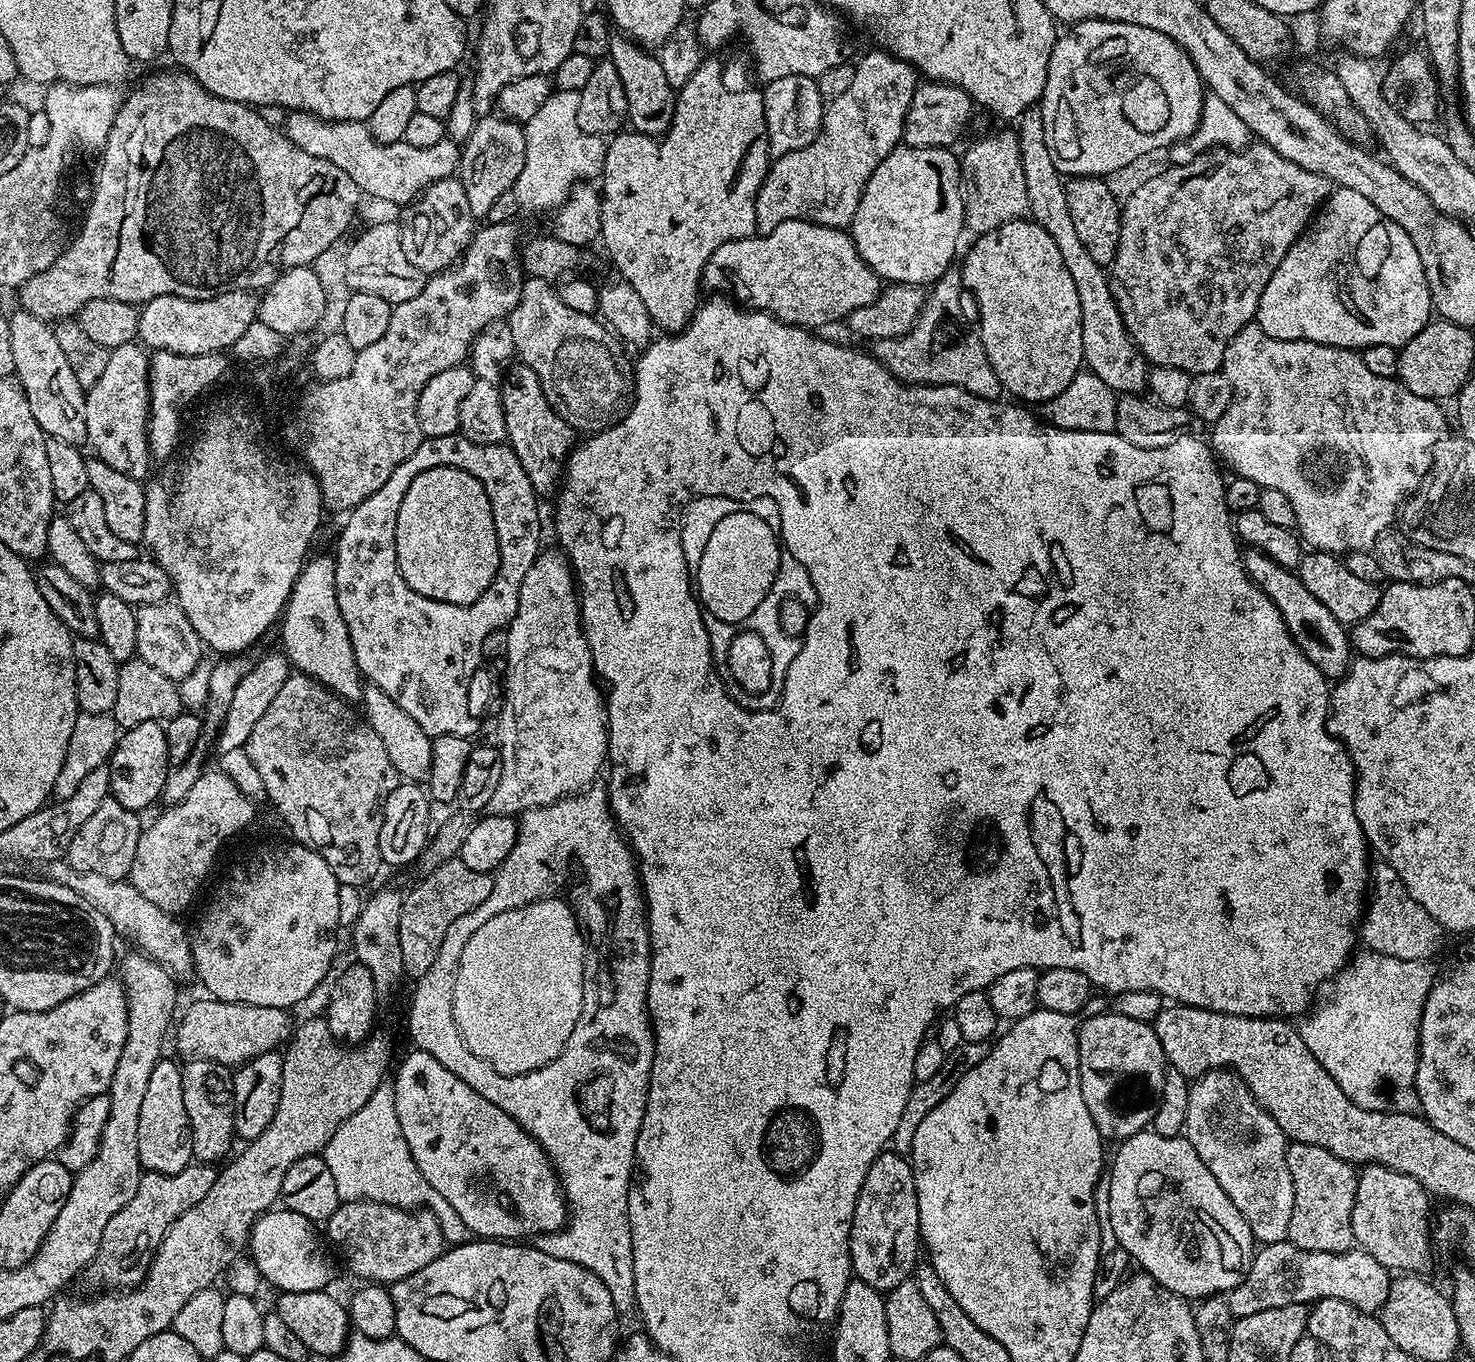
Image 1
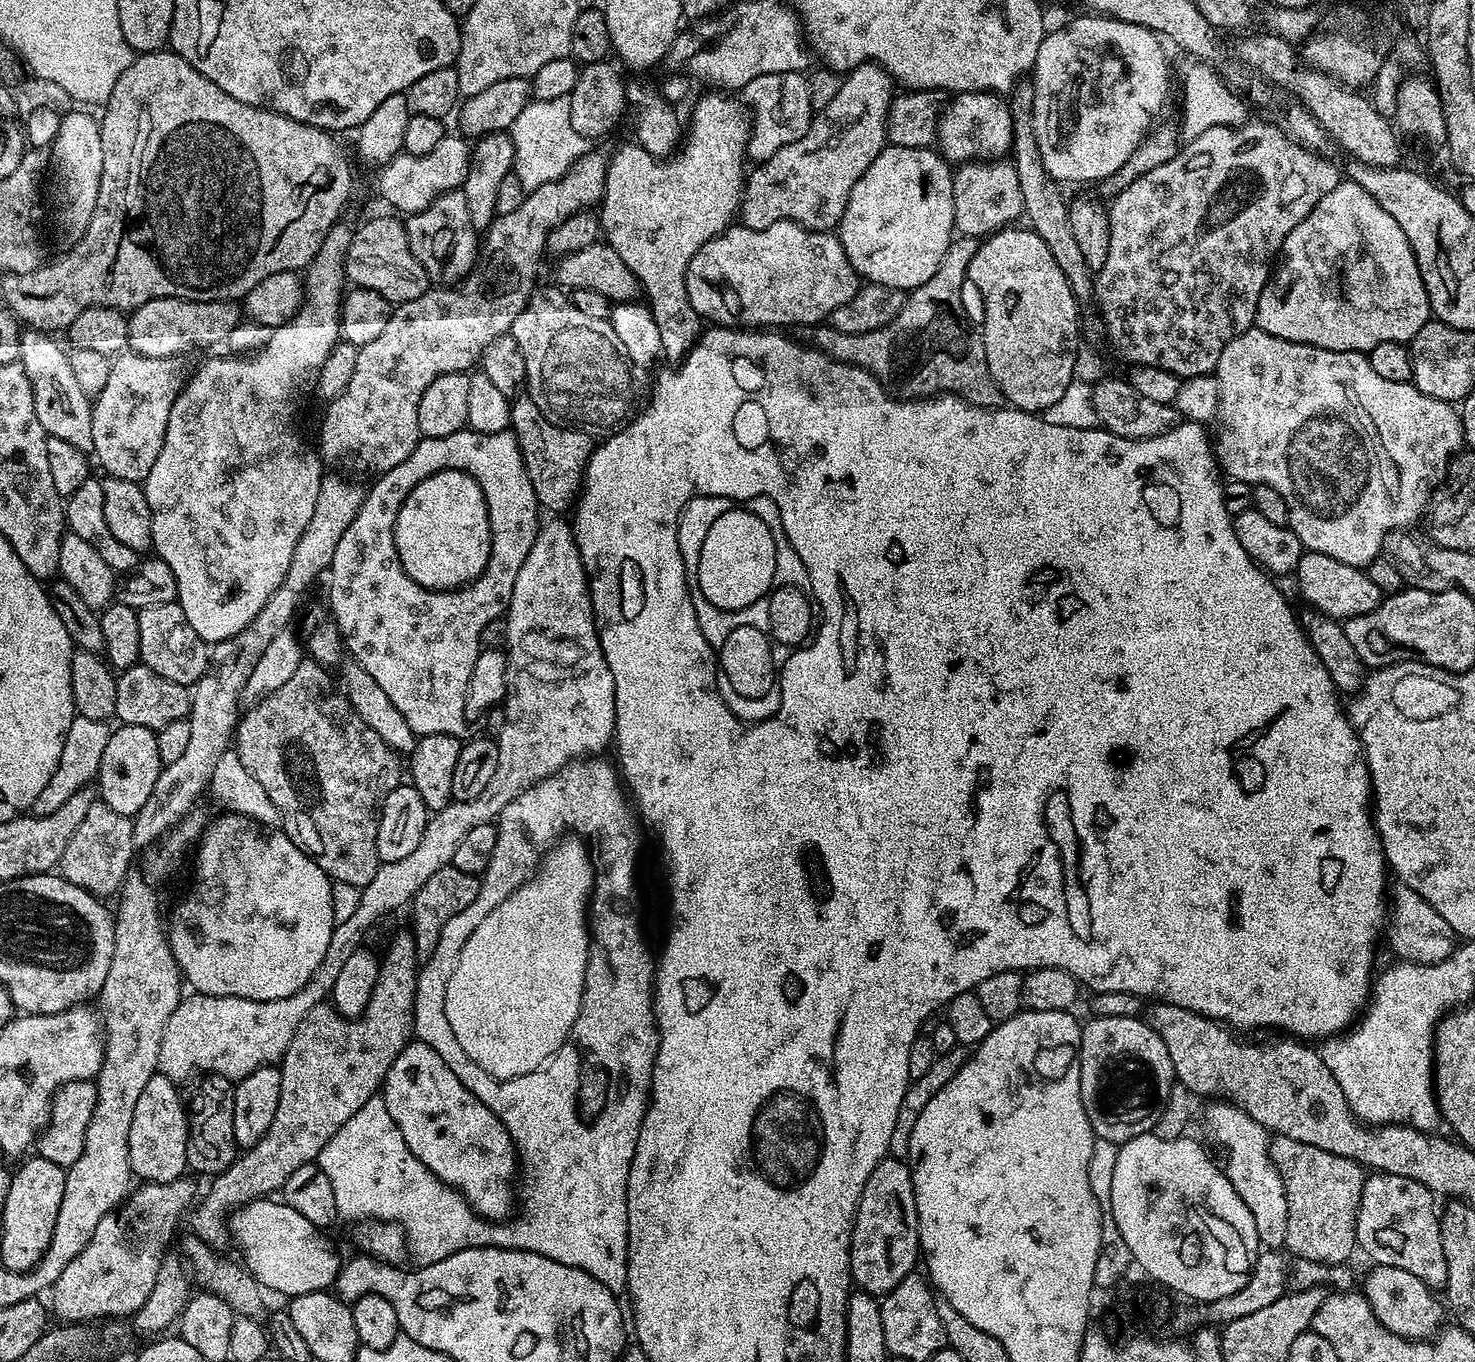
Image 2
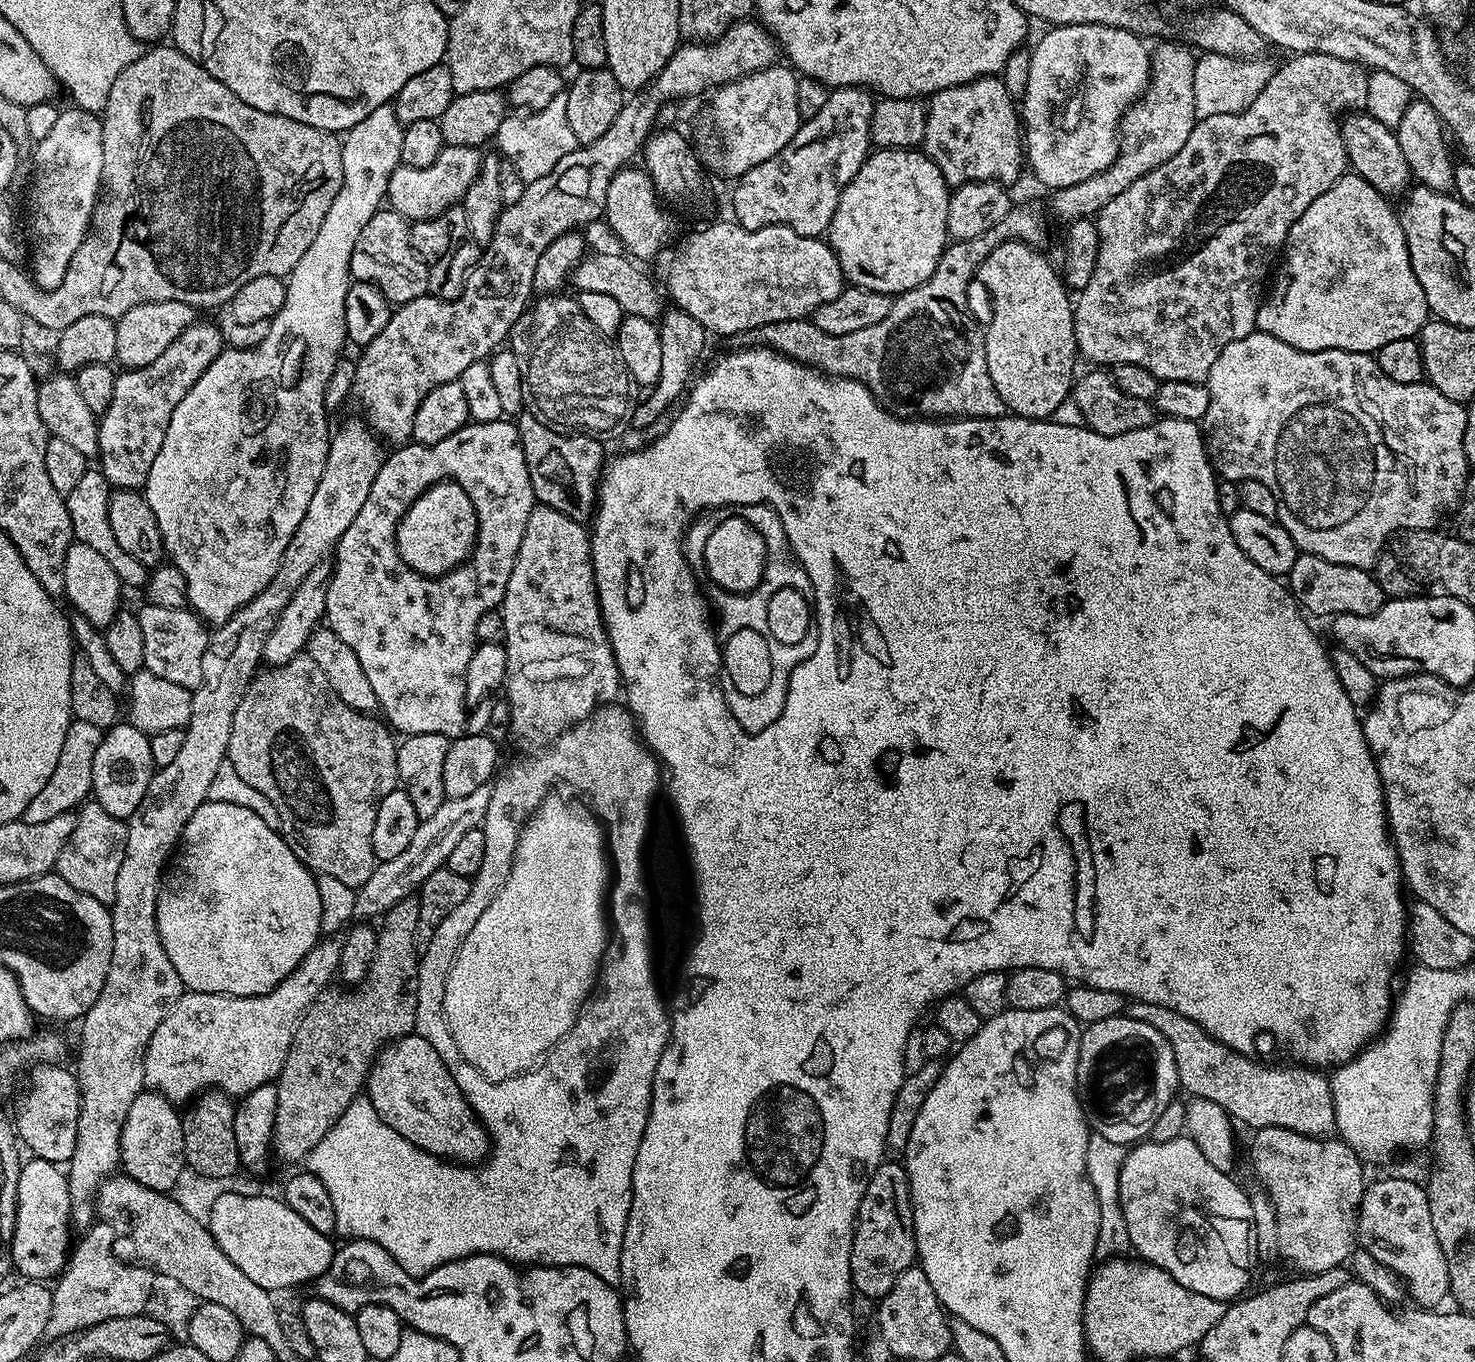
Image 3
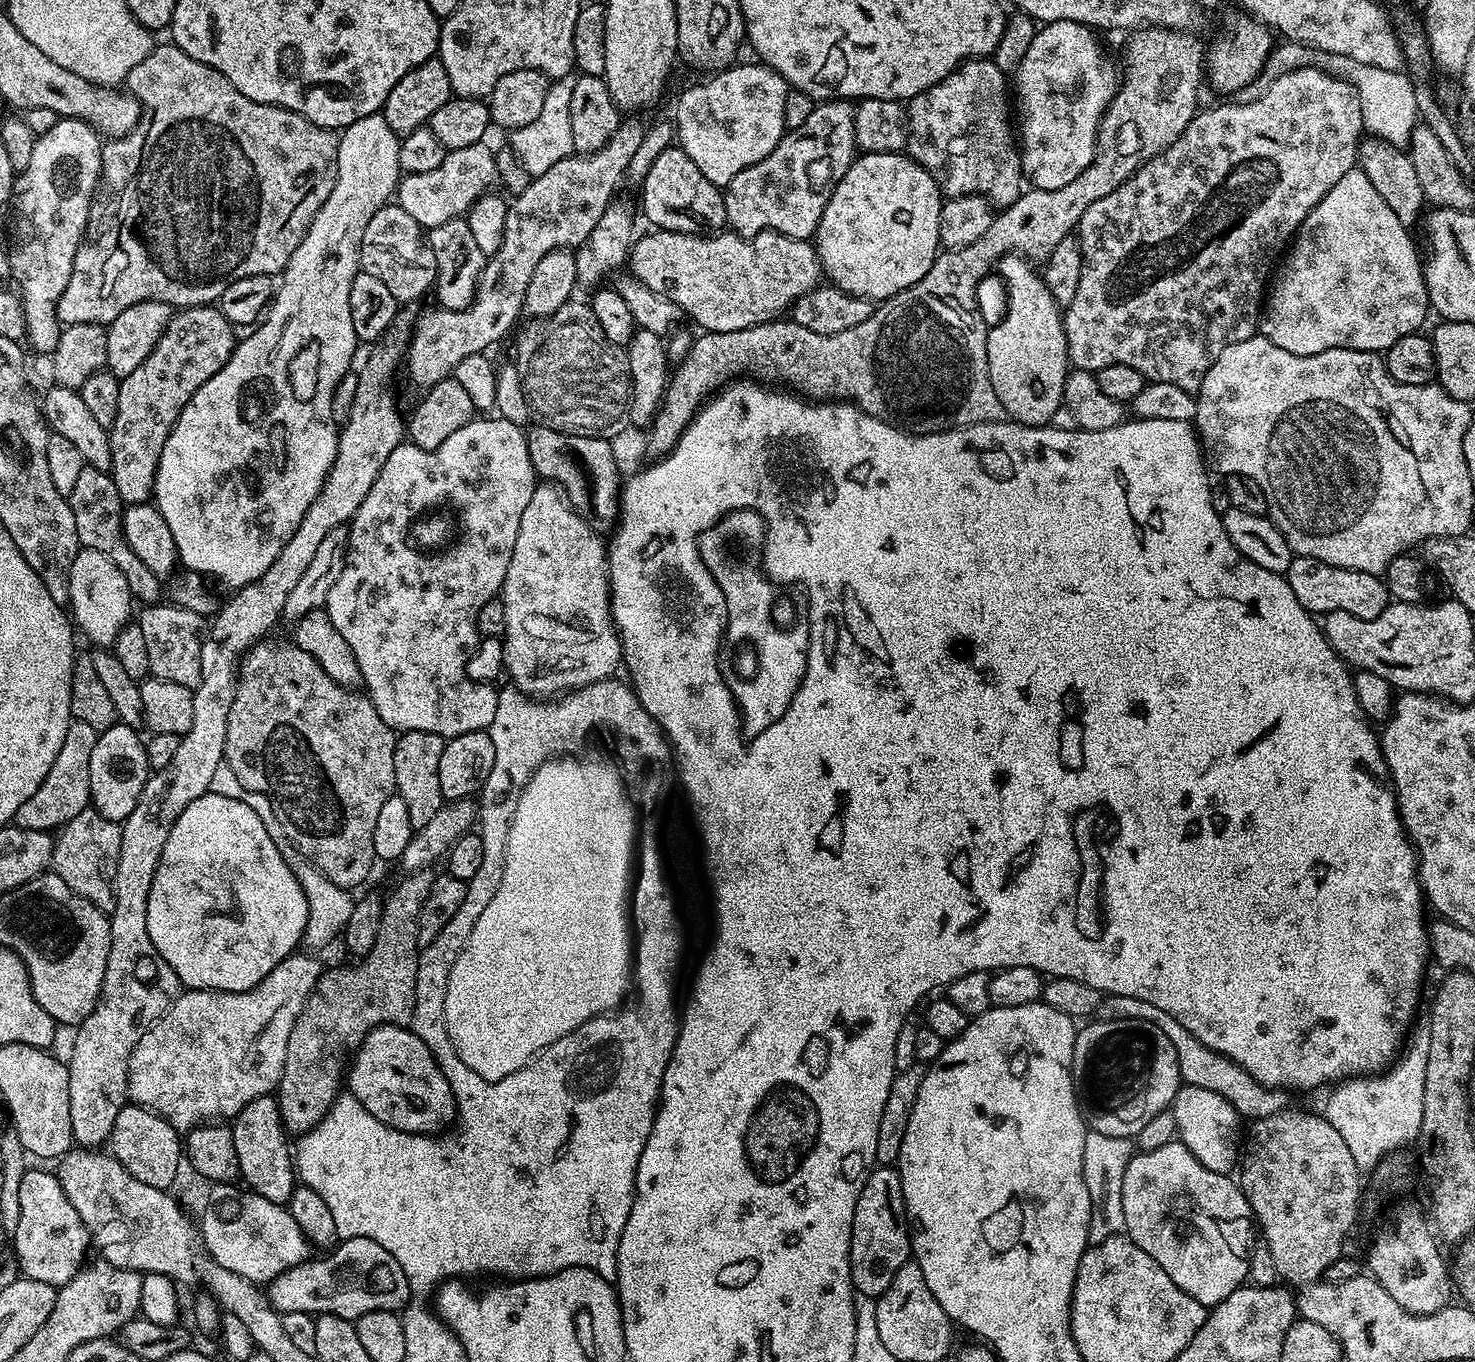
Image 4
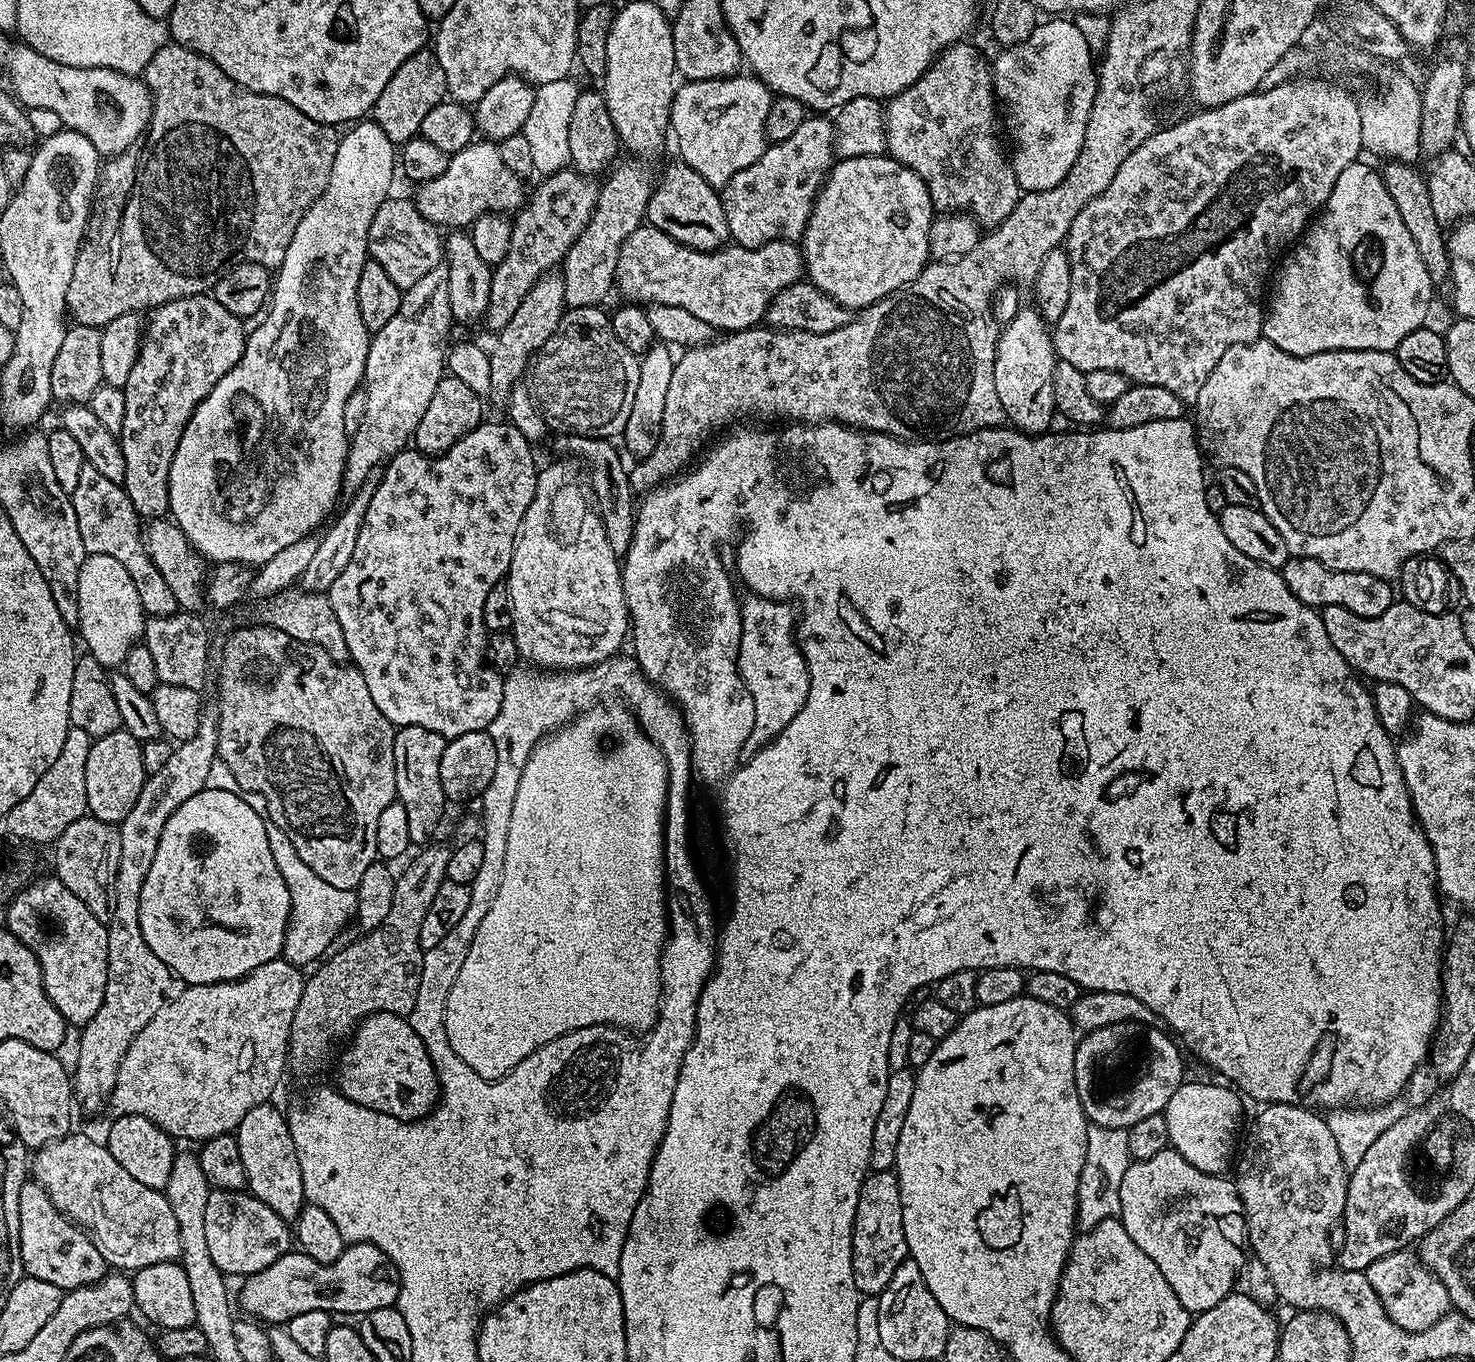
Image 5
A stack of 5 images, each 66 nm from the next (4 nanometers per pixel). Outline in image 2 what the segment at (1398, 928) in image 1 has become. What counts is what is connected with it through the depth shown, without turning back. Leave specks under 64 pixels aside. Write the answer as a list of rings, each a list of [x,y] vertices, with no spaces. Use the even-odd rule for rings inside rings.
[[[1396,882],[1390,888],[1390,907],[1386,912],[1386,940],[1388,948],[1395,959],[1409,964],[1437,964],[1450,958],[1458,947],[1455,930],[1422,898],[1422,894],[1414,894],[1410,886]]]

